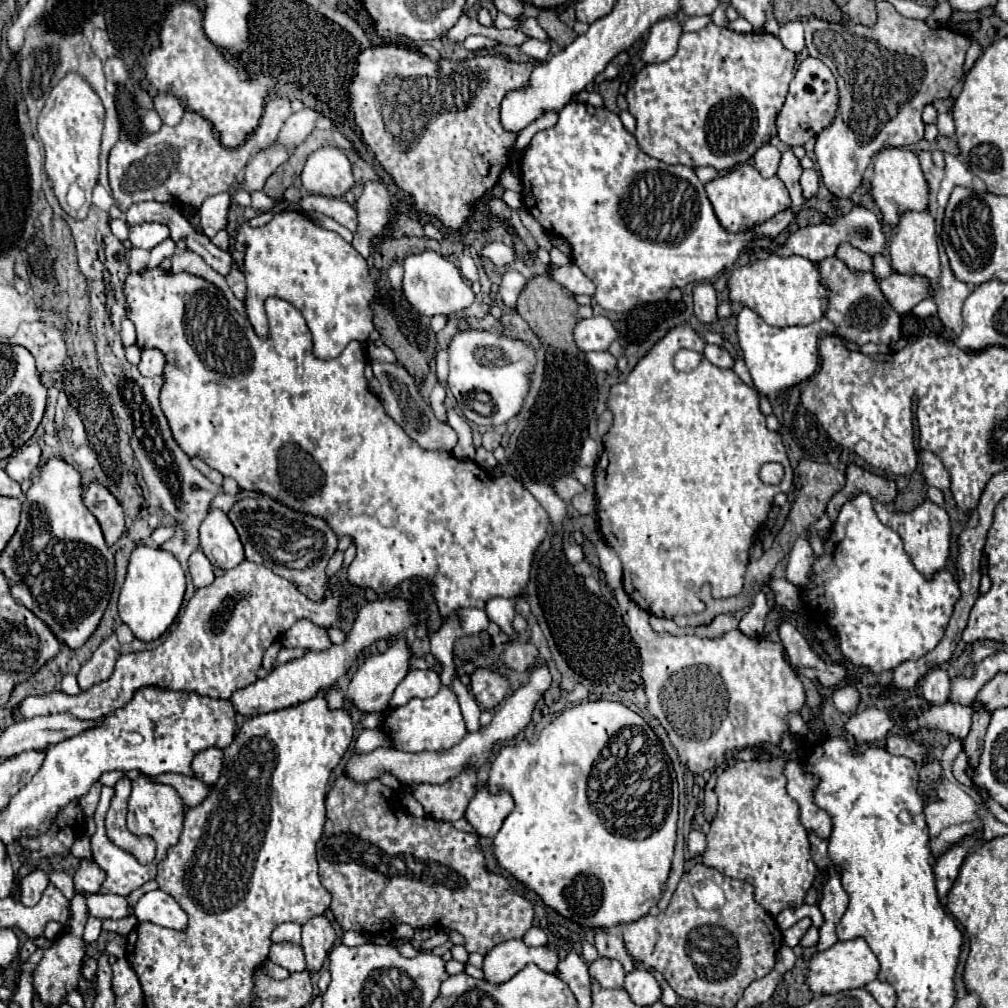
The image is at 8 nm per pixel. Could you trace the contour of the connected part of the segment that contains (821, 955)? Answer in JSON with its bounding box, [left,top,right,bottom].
[805,937,879,995]

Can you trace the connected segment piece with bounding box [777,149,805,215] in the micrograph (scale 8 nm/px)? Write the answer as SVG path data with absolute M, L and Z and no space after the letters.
M787 149L783 155L781 155L781 163L779 163L779 169L777 169L777 177L785 183L789 195L791 195L791 207L793 207L793 213L797 215L797 211L805 205L805 199L801 195L801 187L799 187L799 177L803 173L803 167L799 163L799 159L793 155L791 149Z

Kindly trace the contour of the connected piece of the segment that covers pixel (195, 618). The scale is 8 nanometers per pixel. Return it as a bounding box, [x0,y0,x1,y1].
[15,559,343,719]

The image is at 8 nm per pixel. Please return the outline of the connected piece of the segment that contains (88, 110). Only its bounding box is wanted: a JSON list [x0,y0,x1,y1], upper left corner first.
[37,73,105,211]

